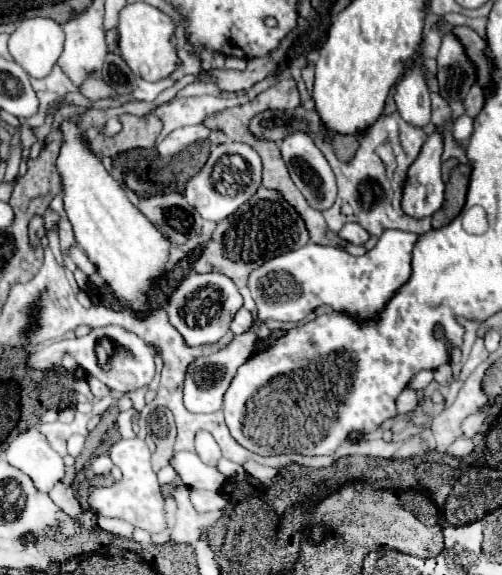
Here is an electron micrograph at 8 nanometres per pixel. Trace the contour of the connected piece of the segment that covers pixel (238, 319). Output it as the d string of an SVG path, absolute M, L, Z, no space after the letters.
M241 308L241 310L235 314L233 322L231 322L231 332L233 332L235 336L239 336L239 334L247 332L247 330L251 328L251 324L253 324L251 312L249 312L249 310L245 310L245 308Z

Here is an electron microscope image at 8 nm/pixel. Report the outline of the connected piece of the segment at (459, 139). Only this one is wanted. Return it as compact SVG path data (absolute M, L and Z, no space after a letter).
M461 114L455 122L453 122L453 138L459 146L465 146L469 142L469 136L473 132L473 120L467 114Z

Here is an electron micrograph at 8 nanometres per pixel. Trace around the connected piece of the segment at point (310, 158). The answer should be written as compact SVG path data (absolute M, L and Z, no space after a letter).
M291 132L291 136L285 136L281 142L281 156L289 168L289 174L295 182L295 186L301 190L305 200L317 210L331 208L335 202L335 196L337 196L335 176L333 176L329 162L321 154L321 150L315 146L313 138L307 132Z

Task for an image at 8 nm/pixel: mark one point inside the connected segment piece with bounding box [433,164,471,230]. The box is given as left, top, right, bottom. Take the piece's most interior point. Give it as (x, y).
(456, 189)

